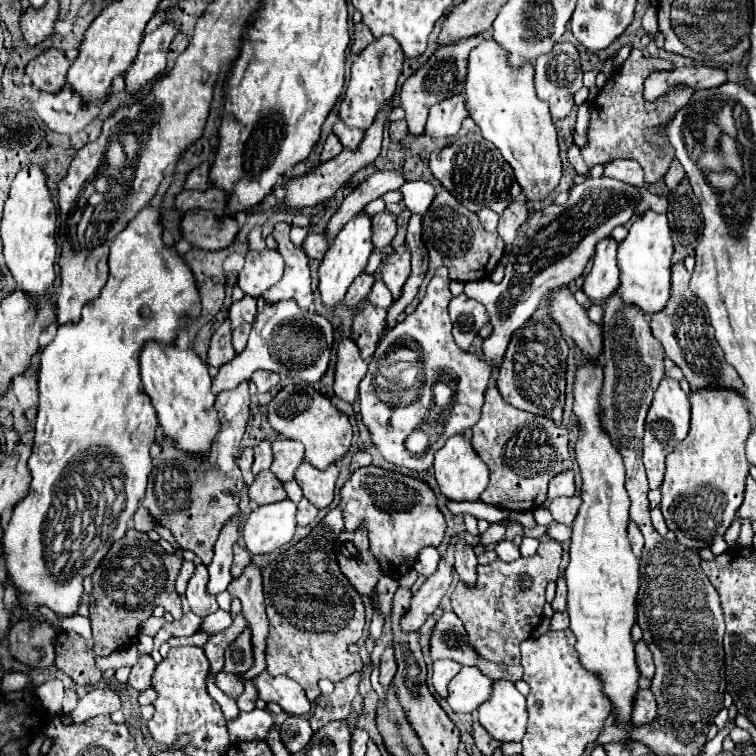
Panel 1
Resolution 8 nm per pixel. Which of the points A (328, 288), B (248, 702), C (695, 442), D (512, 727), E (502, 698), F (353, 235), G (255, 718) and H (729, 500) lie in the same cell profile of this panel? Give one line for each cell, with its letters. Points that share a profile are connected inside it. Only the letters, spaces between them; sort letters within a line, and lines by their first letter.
A F
B
C H
D E
G

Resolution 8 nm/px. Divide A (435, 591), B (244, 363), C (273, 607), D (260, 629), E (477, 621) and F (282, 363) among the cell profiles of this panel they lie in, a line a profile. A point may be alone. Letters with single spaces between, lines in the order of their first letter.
A
B F
C
D
E

